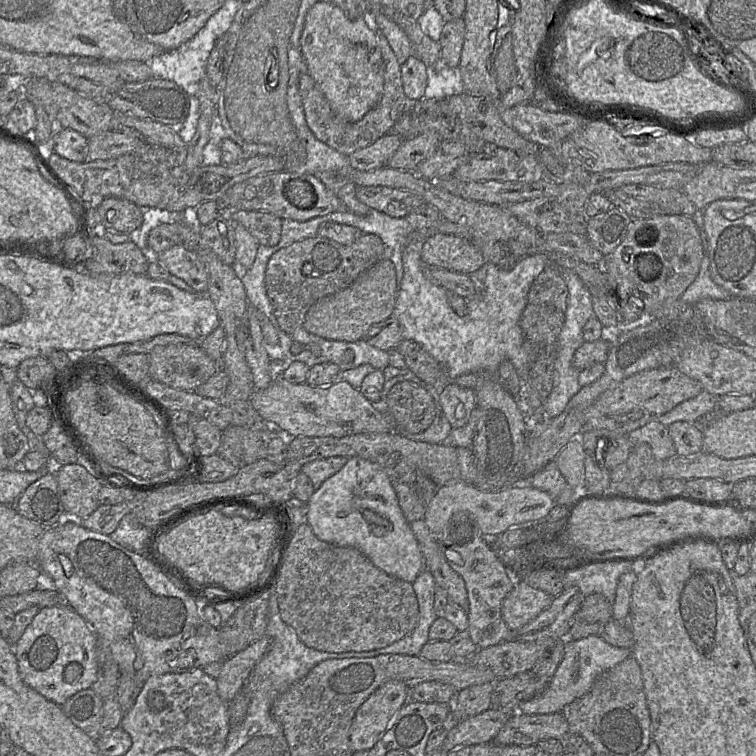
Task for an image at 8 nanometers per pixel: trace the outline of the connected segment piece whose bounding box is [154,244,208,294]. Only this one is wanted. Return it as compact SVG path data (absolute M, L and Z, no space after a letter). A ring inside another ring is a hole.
M177 244L163 251L156 258L170 274L183 279L197 293L205 293L208 289L207 267L198 255Z

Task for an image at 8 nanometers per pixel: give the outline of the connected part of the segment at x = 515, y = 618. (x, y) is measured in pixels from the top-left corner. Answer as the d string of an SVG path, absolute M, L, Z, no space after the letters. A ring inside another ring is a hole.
M515 580L514 588L502 602L501 615L511 631L517 630L535 619L552 601L553 597L544 591Z

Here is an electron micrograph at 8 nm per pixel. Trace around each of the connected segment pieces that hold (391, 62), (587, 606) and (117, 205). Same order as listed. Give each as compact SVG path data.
M376 28L375 35L383 59L383 93L378 104L359 121L346 122L341 120L332 111L327 99L313 78L307 72L302 72L299 76L299 93L302 98L308 127L317 139L347 156L358 149L367 147L381 136L389 133L401 115L408 110L414 102L417 102L408 99L404 93L401 65L390 47L388 40L379 28Z
M590 594L584 597L574 616L568 639L579 640L597 636L610 620L612 620L612 604L601 594Z
M108 196L91 205L96 206L100 215L101 229L130 234L142 224L141 208L123 197Z

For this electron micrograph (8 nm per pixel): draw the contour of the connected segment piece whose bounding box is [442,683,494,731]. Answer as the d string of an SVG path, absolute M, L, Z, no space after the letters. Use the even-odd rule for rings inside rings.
M485 683L457 691L452 709L442 727L449 731L462 720L489 709L493 689L494 683Z

